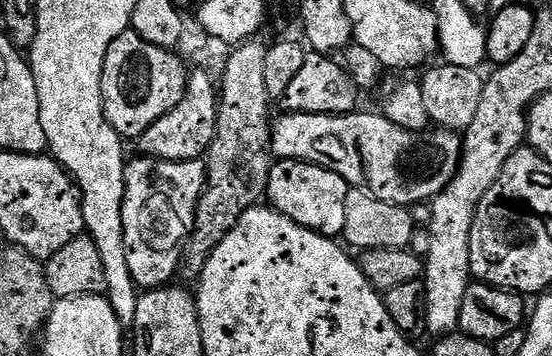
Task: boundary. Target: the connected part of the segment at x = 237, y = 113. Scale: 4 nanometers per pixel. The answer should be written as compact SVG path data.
M253 39L235 46L224 65L224 74L218 77L218 104L216 106L216 134L208 145L206 154L206 168L208 177L204 181L204 190L196 208L196 222L189 233L187 241L180 255L179 280L195 282L200 272L206 267L212 252L226 239L226 235L238 223L238 219L247 209L255 209L265 200L268 192L268 180L274 164L273 154L270 152L270 116L268 105L270 98L266 95L264 81L266 51L268 45Z

